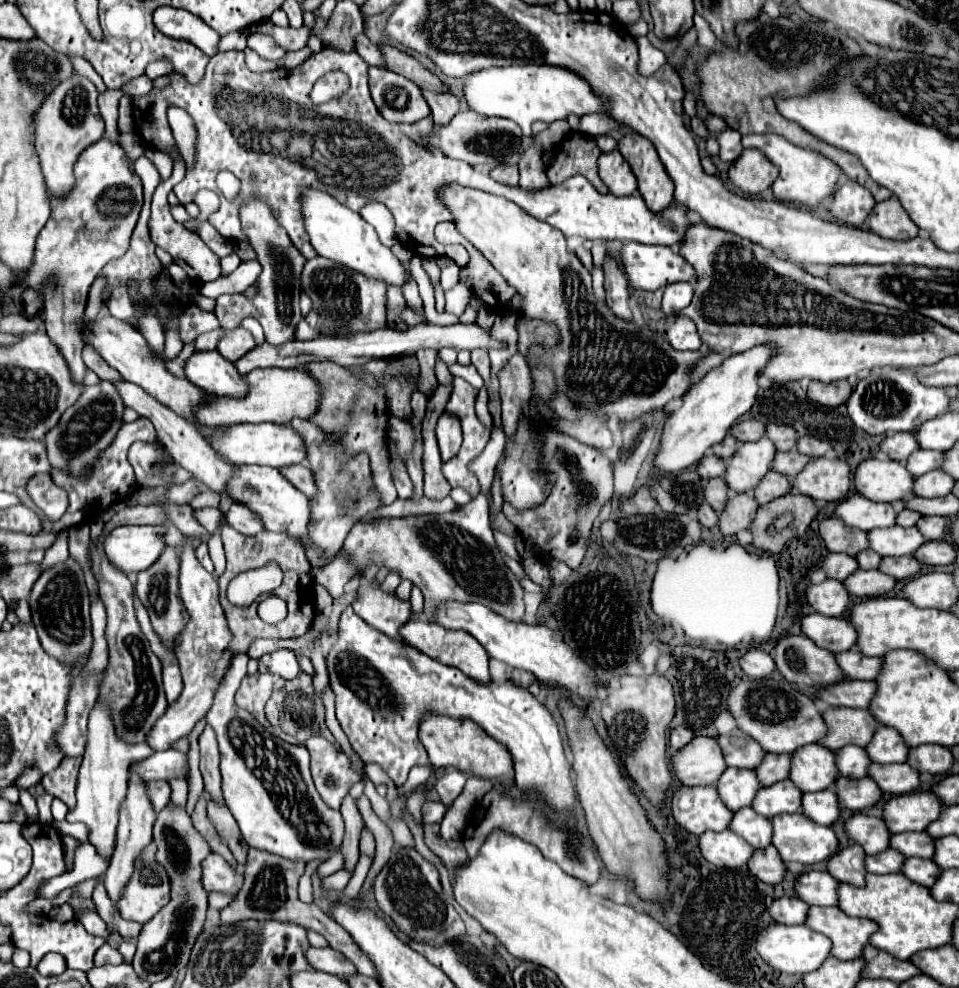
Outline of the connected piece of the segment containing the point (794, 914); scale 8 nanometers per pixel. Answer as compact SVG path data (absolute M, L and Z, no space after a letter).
M780 897L780 899L772 901L768 911L776 923L800 925L806 921L808 905L804 901L798 901L798 897Z

